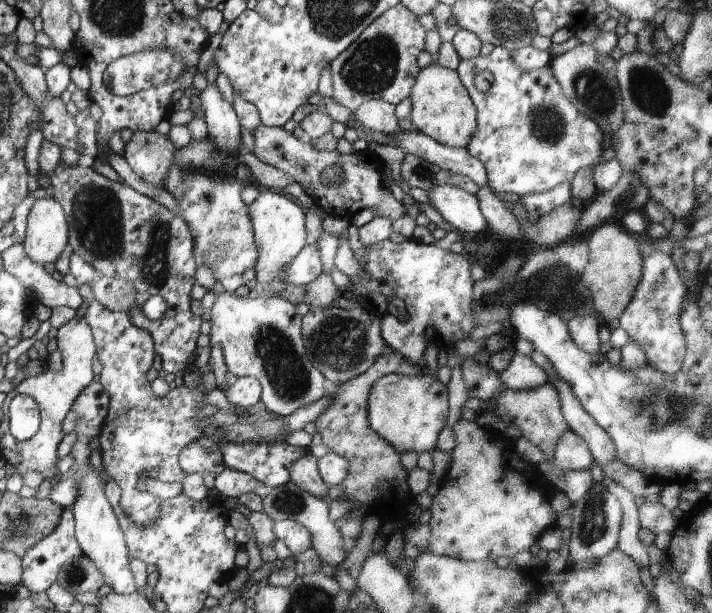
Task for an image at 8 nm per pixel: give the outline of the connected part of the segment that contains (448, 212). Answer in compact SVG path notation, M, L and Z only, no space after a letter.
M452 183L432 186L428 188L426 194L430 204L440 212L440 216L450 226L454 226L455 230L466 232L466 234L468 232L478 234L488 227L482 205L476 195Z

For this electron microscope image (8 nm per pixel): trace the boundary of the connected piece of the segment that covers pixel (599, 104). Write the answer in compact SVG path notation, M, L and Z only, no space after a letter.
M580 43L571 50L552 58L549 66L554 71L563 93L584 115L599 123L599 127L608 137L624 124L625 110L616 77L612 71L606 70L598 62L597 55L598 51L594 45Z

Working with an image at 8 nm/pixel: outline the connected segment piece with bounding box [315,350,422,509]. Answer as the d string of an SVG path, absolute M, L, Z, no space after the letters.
M393 350L393 353L391 355L388 355L387 357L380 357L376 359L376 362L366 372L363 372L361 375L358 375L357 377L351 378L349 381L346 381L345 383L340 383L339 387L335 390L335 397L333 398L333 401L331 402L331 405L319 416L318 419L315 420L317 432L320 433L320 436L322 436L322 442L332 450L332 453L336 453L339 455L344 455L344 458L347 458L350 462L350 472L347 474L346 480L343 482L343 487L345 490L344 496L342 498L344 499L350 499L354 500L360 503L357 507L361 506L362 504L370 505L371 502L376 502L379 500L380 496L382 496L382 493L392 493L394 496L396 496L397 500L404 500L404 498L410 498L410 490L409 486L406 480L406 470L402 468L402 464L400 464L400 454L398 454L398 451L385 439L383 436L379 435L374 429L372 429L372 426L369 422L369 395L371 394L371 390L373 389L373 385L376 381L379 380L379 378L382 378L384 375L387 375L388 373L400 373L401 375L418 375L421 374L422 368L420 366L416 366L413 364L410 364L404 357L403 354L400 354L399 352L396 352Z

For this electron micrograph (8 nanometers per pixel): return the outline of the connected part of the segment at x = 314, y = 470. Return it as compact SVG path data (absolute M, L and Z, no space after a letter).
M310 453L293 463L291 481L312 496L327 500L325 496L330 486L322 480L317 467L317 458Z

